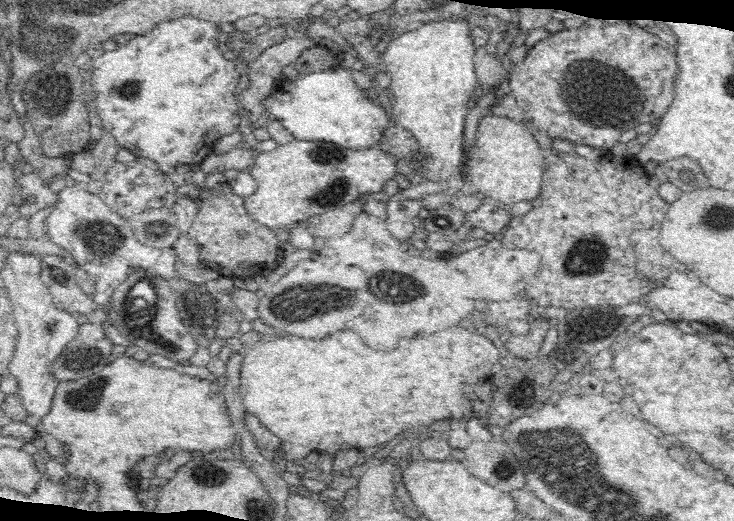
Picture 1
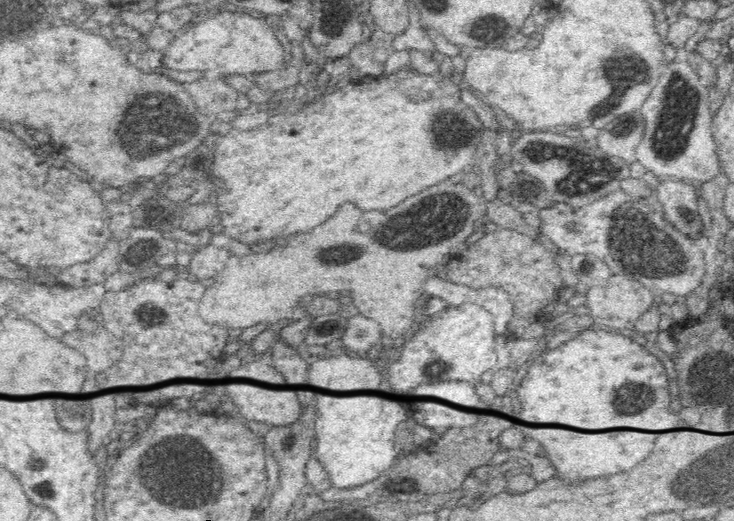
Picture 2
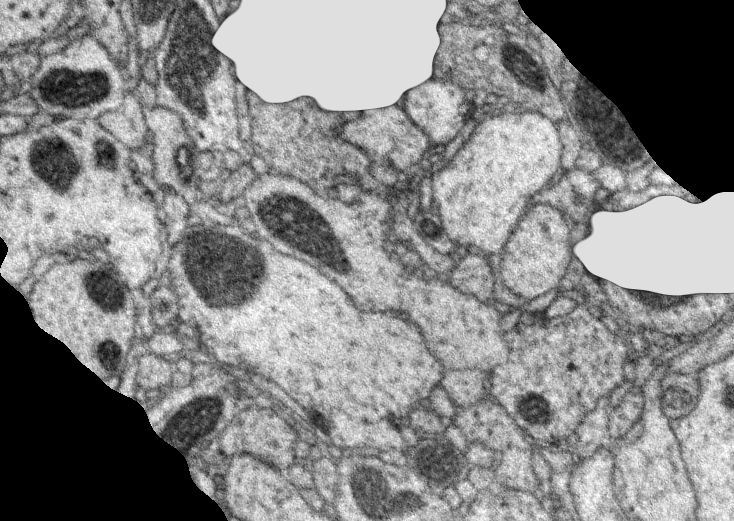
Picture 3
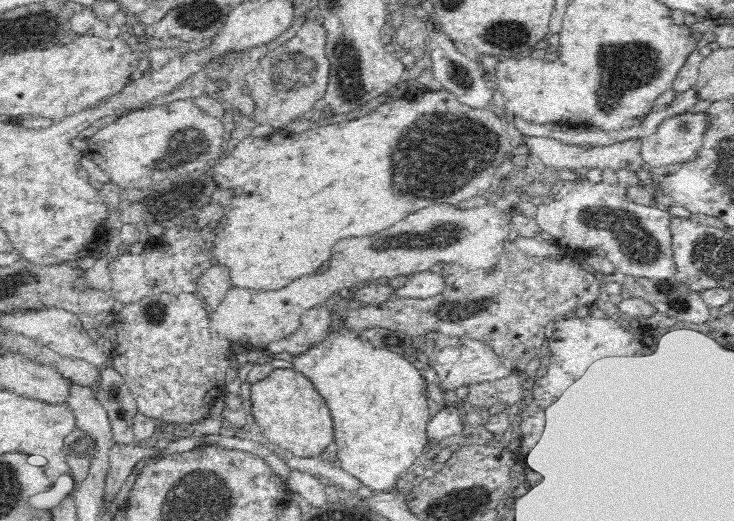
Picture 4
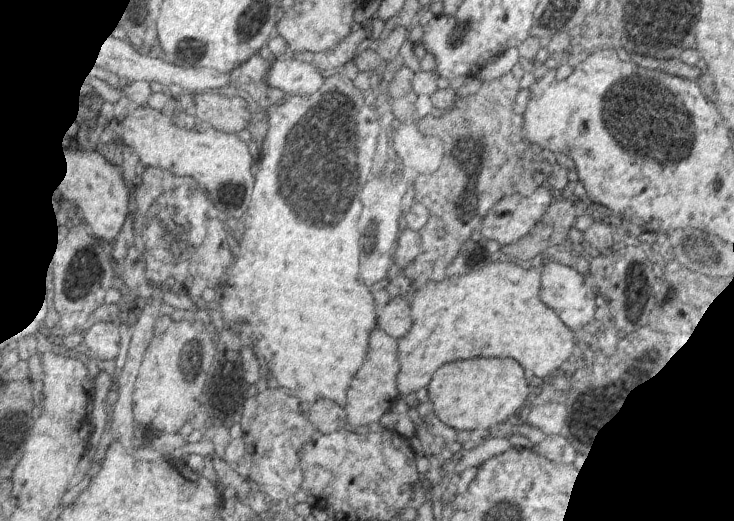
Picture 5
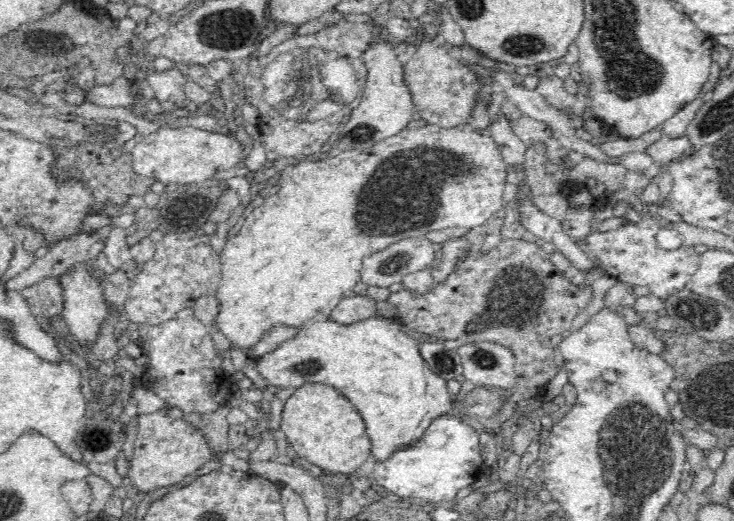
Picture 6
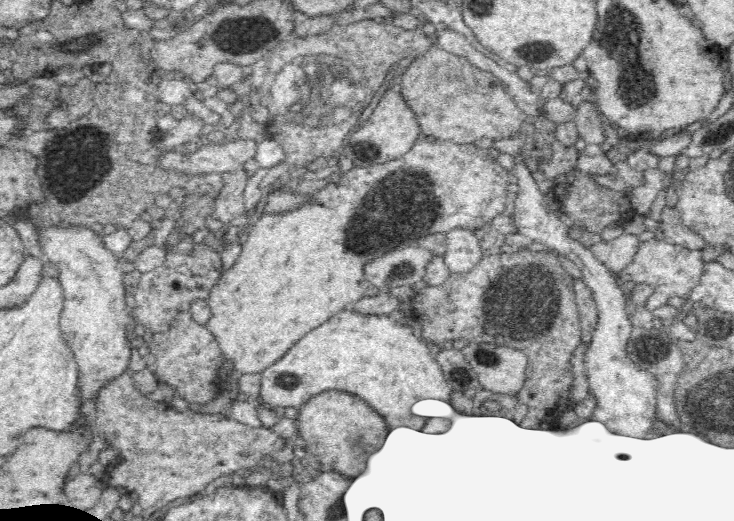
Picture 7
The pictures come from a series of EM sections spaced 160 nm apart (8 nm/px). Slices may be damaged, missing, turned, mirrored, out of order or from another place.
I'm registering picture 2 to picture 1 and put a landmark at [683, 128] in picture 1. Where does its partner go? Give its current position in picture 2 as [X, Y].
[84, 445]

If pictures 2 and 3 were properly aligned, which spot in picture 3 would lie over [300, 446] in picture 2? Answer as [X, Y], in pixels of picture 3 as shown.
[565, 201]

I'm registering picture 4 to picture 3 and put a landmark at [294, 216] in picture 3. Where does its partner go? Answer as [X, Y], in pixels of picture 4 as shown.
[446, 227]

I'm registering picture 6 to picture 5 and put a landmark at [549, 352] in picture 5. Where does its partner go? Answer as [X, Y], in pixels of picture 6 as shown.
[380, 464]

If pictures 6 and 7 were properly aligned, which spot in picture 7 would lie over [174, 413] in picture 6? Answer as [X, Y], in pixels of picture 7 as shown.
[174, 413]

